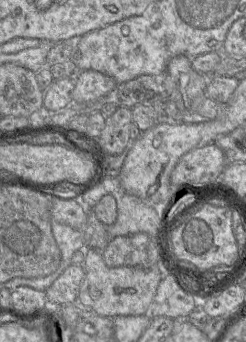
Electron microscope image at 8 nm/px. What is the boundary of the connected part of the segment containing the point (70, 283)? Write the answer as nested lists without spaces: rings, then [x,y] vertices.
[[[71,264],[45,291],[48,305],[74,303],[78,298],[83,279],[83,266]]]

